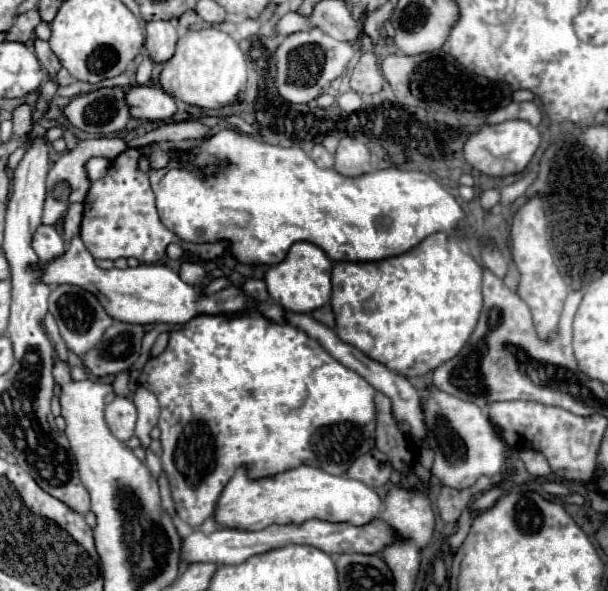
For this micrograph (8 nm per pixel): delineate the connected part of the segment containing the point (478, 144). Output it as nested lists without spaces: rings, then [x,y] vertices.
[[[506,120],[500,124],[486,124],[478,132],[470,134],[468,140],[464,142],[464,158],[472,168],[488,176],[510,176],[522,172],[528,166],[538,144],[540,144],[540,134],[530,122]]]

